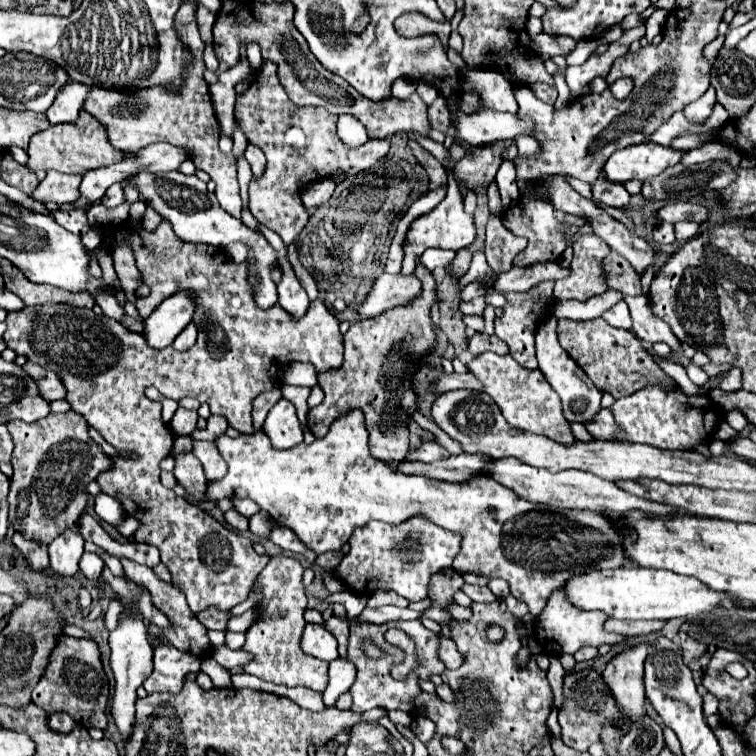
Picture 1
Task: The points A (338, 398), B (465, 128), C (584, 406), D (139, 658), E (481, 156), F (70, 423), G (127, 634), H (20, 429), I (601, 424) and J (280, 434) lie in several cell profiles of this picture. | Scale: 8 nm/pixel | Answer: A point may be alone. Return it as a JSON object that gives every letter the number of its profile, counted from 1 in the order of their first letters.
{"A":1,"B":2,"C":3,"D":4,"E":5,"F":6,"G":4,"H":6,"I":7,"J":8}

